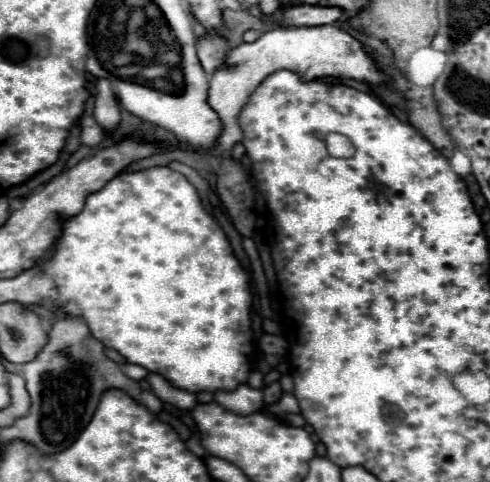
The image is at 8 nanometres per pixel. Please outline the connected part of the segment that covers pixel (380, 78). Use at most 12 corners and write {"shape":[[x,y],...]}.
{"shape":[[338,25],[278,27],[240,43],[210,81],[224,131],[242,139],[238,113],[274,71],[390,85]]}

